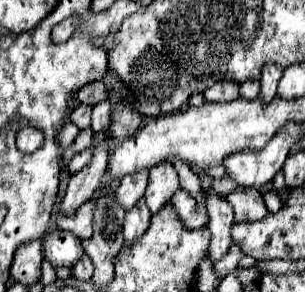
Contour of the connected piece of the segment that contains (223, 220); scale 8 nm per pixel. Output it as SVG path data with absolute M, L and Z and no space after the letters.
M205 195L205 205L209 211L209 231L211 231L211 245L209 257L219 261L227 255L231 247L231 225L233 225L233 207L223 197L209 197Z

